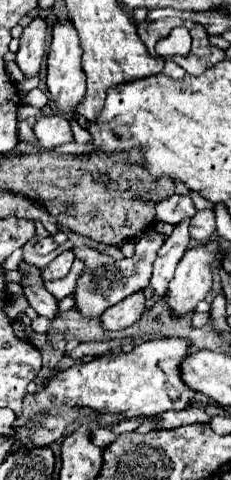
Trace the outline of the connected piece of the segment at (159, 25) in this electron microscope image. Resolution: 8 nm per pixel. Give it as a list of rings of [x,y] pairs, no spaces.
[[[160,18],[160,20],[154,20],[154,22],[142,22],[142,24],[138,24],[138,34],[140,34],[142,42],[146,44],[148,52],[152,56],[156,56],[156,50],[154,50],[156,42],[162,40],[162,38],[166,38],[168,32],[172,28],[176,28],[176,26],[180,26],[178,18]]]

